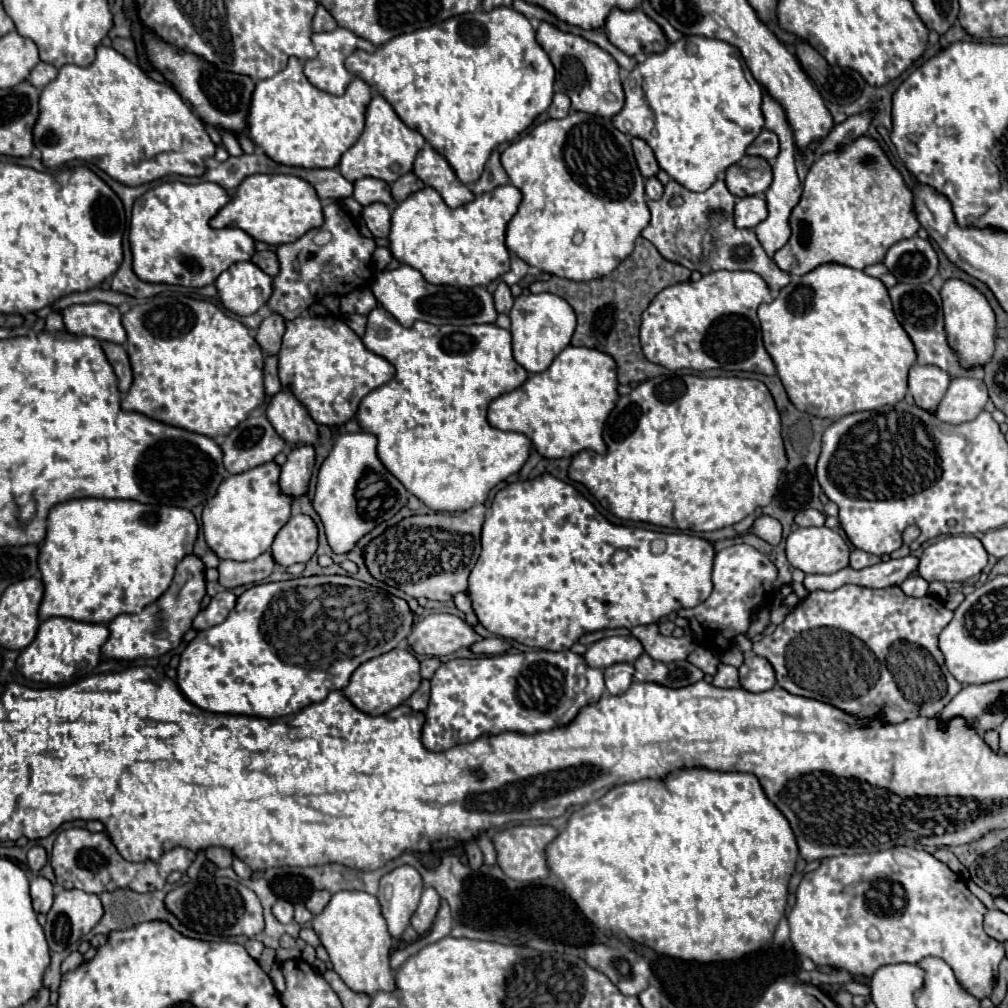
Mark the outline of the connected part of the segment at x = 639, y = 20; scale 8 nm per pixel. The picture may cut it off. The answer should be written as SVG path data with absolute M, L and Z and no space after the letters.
M612 9L606 17L604 29L610 43L630 57L640 57L642 53L660 53L666 49L662 29L642 9Z

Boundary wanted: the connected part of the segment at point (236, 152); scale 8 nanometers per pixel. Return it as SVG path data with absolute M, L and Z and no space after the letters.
M220 130L220 132L223 135L223 145L231 156L240 156L244 153L240 147L240 144L238 143L238 140L236 138L233 138L235 136L232 132L225 130Z

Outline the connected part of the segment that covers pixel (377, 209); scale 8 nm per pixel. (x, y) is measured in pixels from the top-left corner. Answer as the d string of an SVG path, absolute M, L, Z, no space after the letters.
M370 203L362 209L362 217L374 237L388 237L390 233L390 209L384 203Z

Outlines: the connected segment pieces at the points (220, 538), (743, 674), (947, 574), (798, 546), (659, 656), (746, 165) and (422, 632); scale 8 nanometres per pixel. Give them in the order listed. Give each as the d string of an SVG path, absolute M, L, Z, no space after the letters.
M270 461L250 471L224 479L202 511L202 529L206 545L220 561L252 561L270 549L276 533L288 521L292 499L278 489L280 467Z
M748 657L740 667L740 685L746 691L762 693L776 685L774 667L764 657Z
M972 535L944 537L928 545L918 563L918 575L930 581L956 581L964 583L988 563L988 553L980 539Z
M796 527L786 539L786 557L804 573L836 573L848 565L846 541L828 527Z
M654 623L644 625L644 627L634 627L632 635L638 637L638 641L644 645L644 651L650 657L654 657L656 661L662 661L662 663L686 659L696 649L694 637L690 637L690 635L664 637Z
M744 155L738 163L726 169L726 187L732 195L760 195L770 185L770 163L762 157Z
M432 613L422 617L406 637L418 655L442 657L476 643L480 635L460 617L450 613Z

